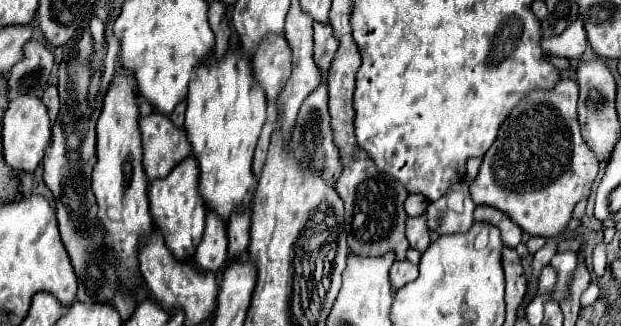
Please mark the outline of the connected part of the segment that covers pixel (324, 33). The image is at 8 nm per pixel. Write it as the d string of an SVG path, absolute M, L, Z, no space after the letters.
M315 22L313 26L313 40L315 40L315 48L313 48L313 56L315 56L315 64L317 68L327 74L331 62L333 62L333 56L339 48L339 42L337 38L333 36L333 30L329 28L329 24L319 24Z

